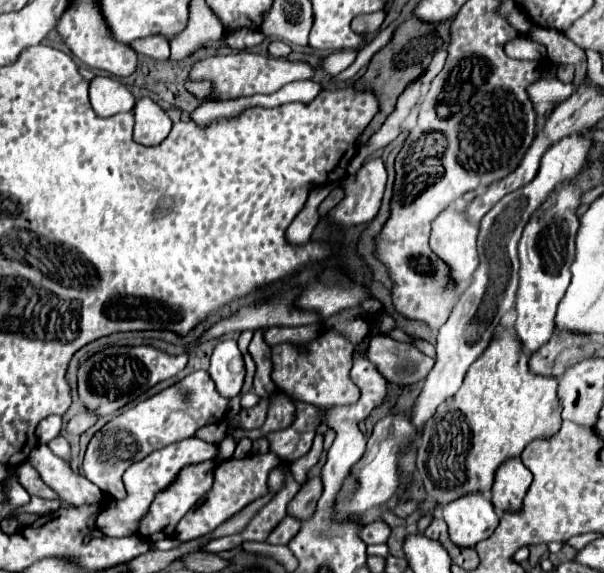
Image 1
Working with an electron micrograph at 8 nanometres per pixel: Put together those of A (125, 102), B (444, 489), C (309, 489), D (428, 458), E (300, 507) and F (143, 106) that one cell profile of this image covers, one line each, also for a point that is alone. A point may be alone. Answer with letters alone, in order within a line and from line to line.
A
B D
C E
F

